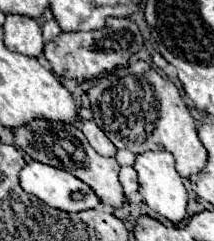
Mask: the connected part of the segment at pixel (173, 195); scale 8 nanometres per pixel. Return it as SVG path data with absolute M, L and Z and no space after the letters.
M147 151L137 155L135 171L139 173L139 193L149 209L169 219L173 225L179 225L187 217L187 189L181 175L175 171L175 159L169 151Z

